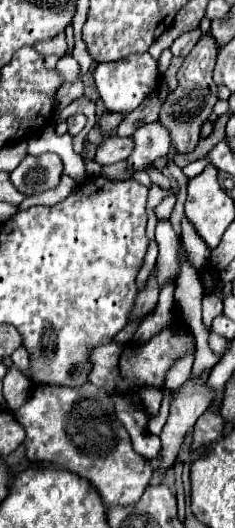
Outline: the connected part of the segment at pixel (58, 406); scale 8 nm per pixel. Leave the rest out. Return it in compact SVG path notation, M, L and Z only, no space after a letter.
M92 383L80 389L36 389L28 403L16 411L16 419L26 429L24 447L28 459L50 461L88 479L108 507L138 503L150 485L154 467L132 449L130 437L116 419L108 395L92 387Z

